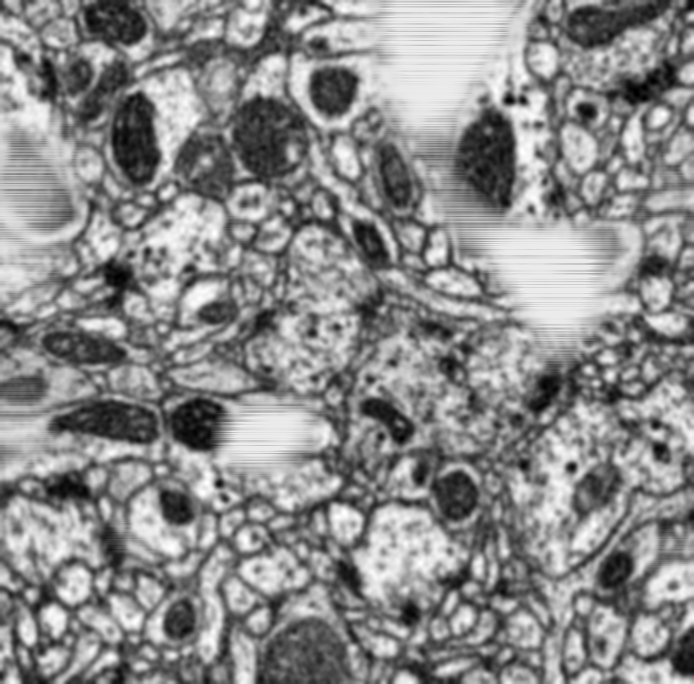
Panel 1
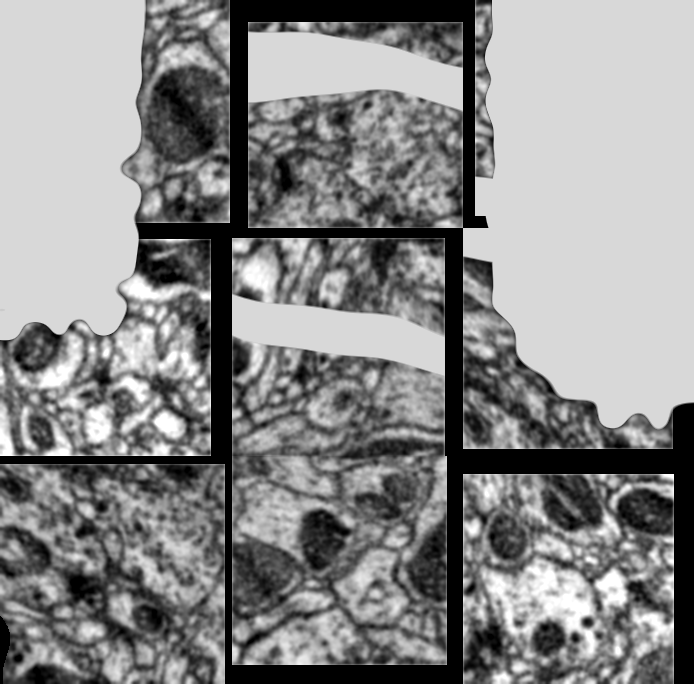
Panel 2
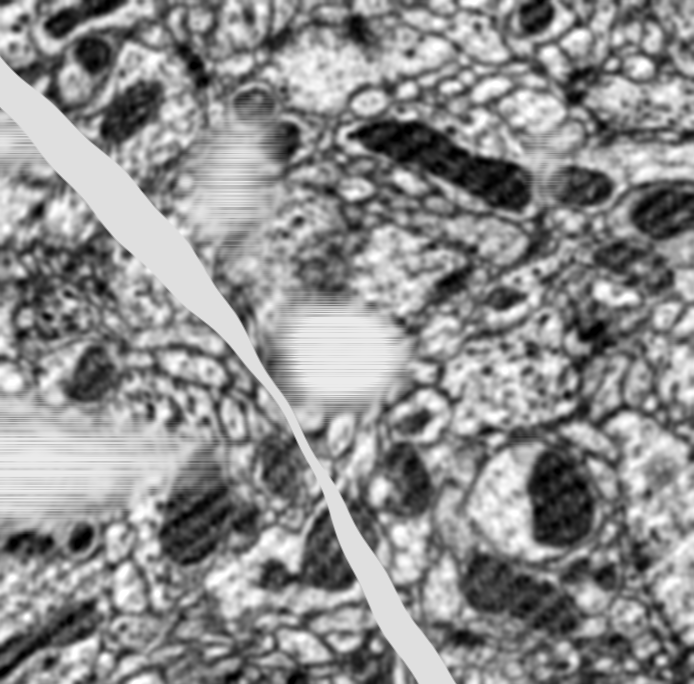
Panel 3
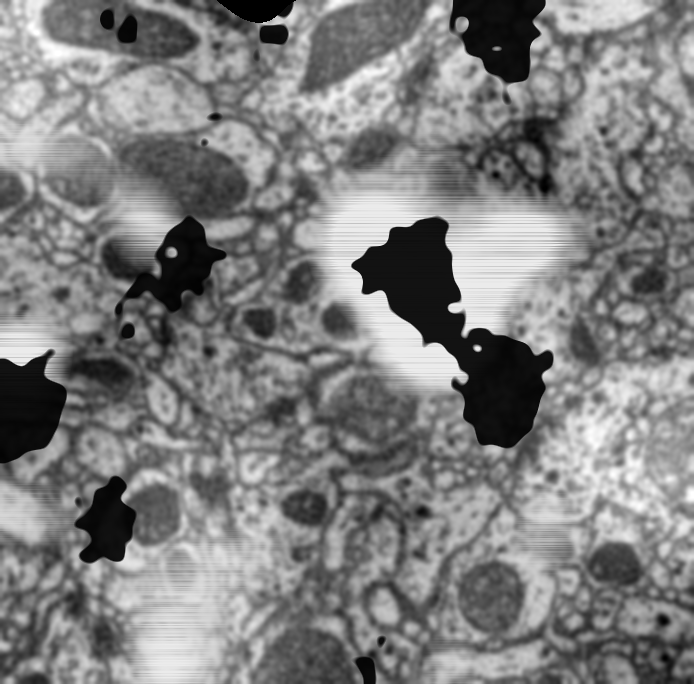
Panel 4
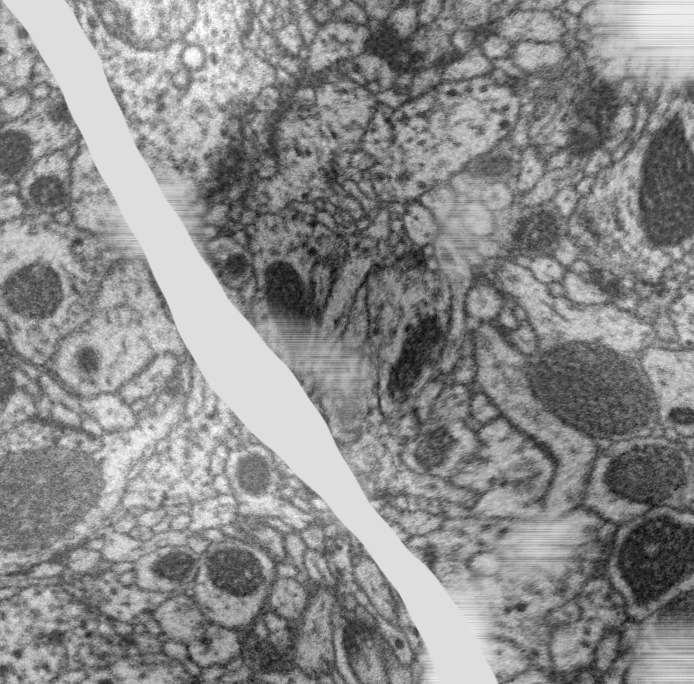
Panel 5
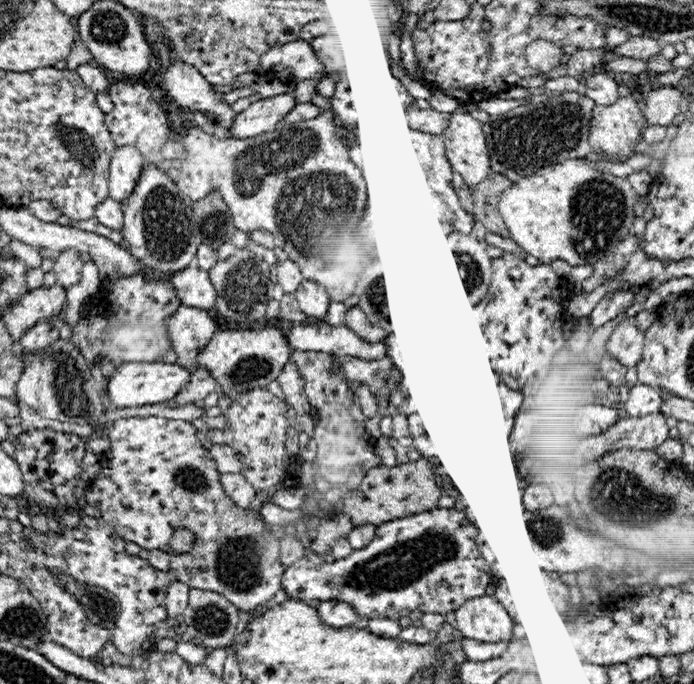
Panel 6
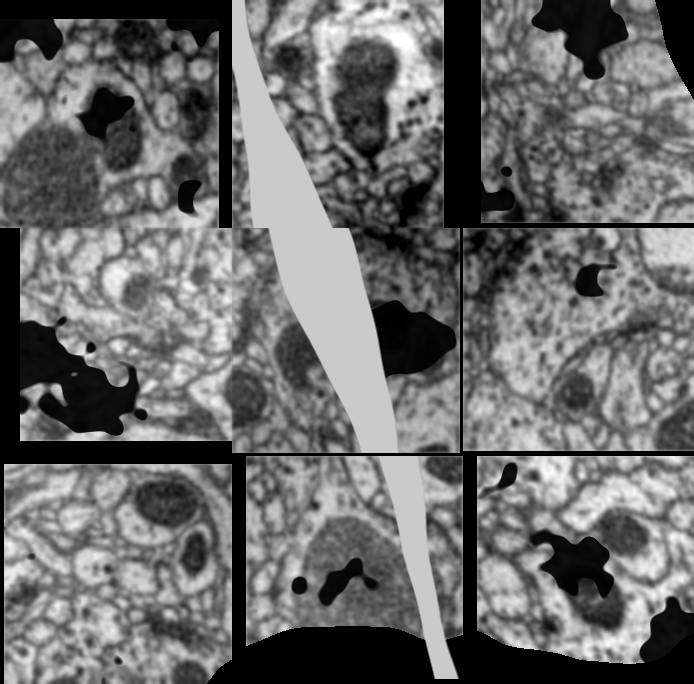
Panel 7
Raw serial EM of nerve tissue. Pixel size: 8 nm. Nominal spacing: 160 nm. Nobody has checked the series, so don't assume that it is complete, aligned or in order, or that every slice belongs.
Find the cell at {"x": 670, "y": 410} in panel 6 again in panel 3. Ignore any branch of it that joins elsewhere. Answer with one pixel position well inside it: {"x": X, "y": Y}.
{"x": 693, "y": 316}

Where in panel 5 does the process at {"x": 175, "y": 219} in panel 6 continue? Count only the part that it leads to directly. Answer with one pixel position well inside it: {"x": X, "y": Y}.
{"x": 418, "y": 145}

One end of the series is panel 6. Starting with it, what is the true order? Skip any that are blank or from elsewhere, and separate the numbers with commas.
6, 3, 1, 2, 7, 5, 4

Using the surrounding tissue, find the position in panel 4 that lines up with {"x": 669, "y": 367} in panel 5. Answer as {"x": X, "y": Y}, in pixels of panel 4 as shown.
{"x": 181, "y": 113}

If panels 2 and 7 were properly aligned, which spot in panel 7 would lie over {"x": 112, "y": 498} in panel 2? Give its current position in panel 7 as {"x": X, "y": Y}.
{"x": 558, "y": 245}

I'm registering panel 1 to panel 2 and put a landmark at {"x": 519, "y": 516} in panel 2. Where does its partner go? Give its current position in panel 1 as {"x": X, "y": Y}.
{"x": 438, "y": 457}

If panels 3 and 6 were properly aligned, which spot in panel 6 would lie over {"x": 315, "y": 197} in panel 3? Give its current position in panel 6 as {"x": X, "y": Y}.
{"x": 283, "y": 506}

